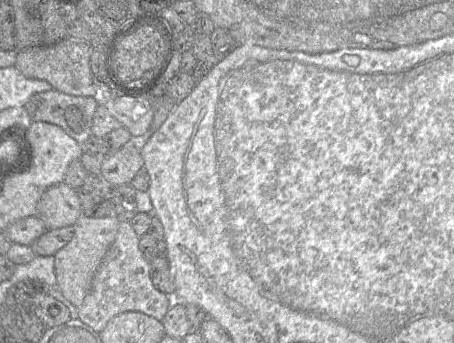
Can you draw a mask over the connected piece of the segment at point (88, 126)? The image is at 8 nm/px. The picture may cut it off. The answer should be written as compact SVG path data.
M50 90L32 95L24 107L32 121L56 125L76 142L82 144L92 135L93 117L100 102L102 101L99 97L79 97Z

